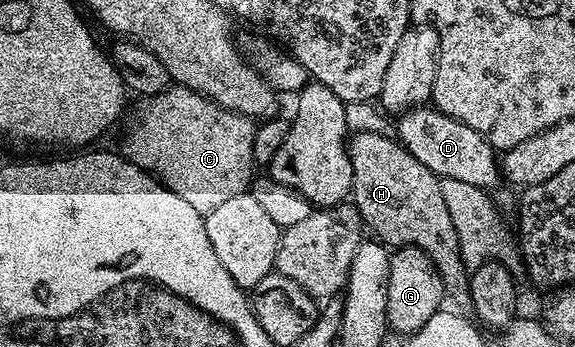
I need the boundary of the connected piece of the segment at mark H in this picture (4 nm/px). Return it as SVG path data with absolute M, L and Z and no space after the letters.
M354 132L347 148L353 172L351 201L361 212L362 222L368 228L370 225L386 246L414 245L422 249L435 263L446 294L450 298L468 298L469 277L460 257L455 226L440 191L442 178L427 171L427 167L392 136Z

